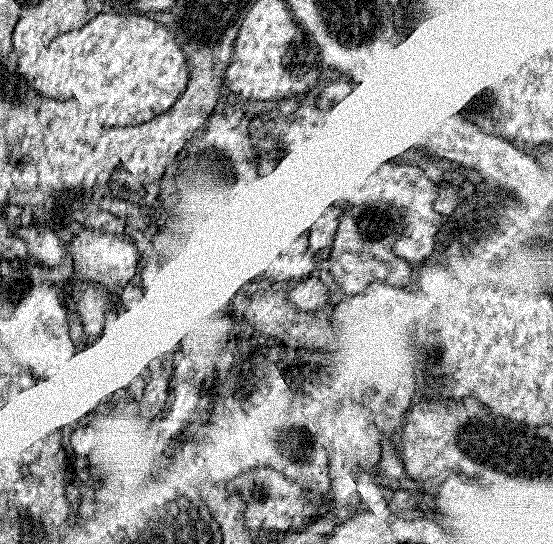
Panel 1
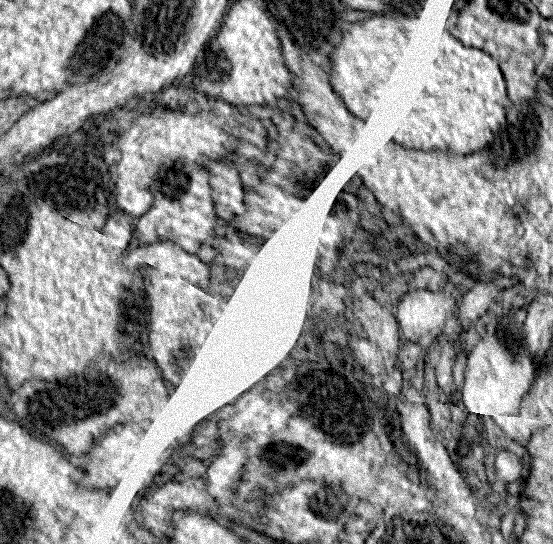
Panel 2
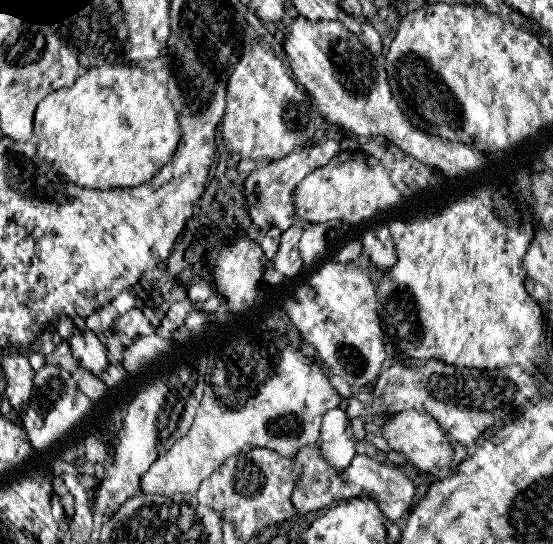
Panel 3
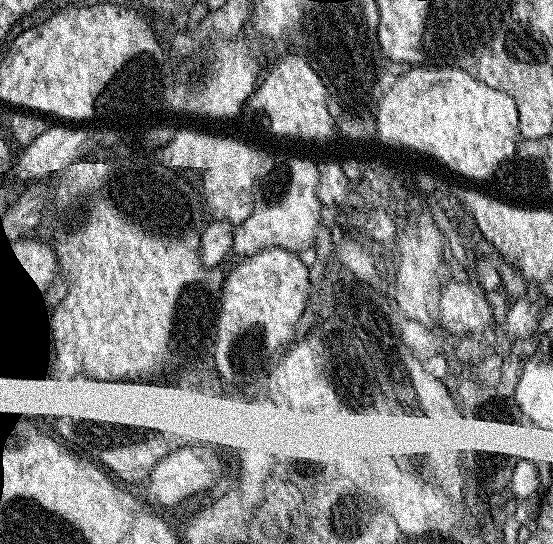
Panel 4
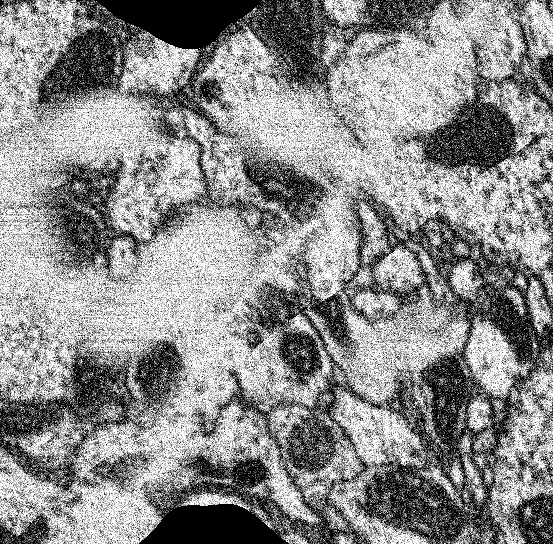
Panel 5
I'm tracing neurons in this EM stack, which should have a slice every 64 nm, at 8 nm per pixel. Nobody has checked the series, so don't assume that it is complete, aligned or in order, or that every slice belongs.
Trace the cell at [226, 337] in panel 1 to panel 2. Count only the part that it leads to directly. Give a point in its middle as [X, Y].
[370, 356]

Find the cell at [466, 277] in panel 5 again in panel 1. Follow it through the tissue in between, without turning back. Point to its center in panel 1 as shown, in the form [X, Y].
[42, 246]

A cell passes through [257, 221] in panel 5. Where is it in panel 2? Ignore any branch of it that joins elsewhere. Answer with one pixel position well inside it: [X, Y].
[250, 176]

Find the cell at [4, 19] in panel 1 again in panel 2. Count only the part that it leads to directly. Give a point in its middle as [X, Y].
[511, 34]

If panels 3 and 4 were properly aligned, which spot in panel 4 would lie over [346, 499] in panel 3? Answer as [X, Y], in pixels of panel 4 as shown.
[246, 543]

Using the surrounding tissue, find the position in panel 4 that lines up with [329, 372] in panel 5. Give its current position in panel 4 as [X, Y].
[379, 402]

